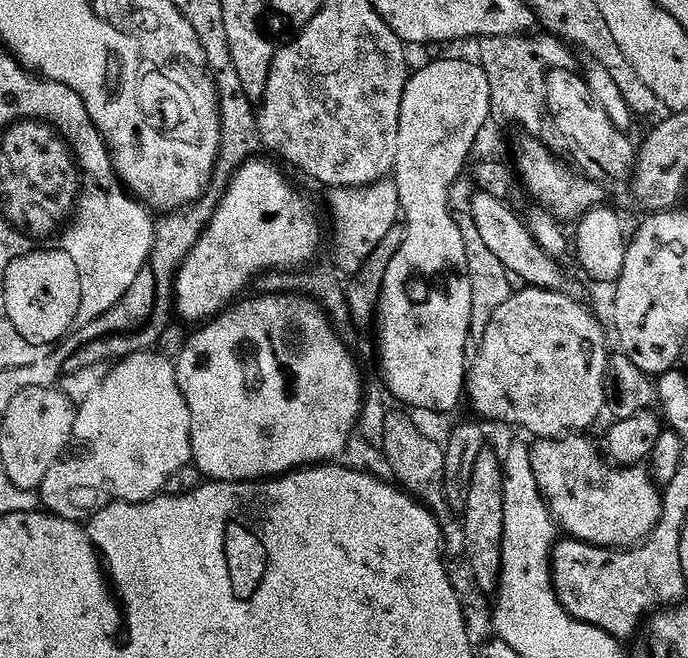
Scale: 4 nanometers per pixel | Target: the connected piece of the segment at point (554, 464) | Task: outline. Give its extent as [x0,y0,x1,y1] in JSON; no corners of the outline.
[530,434,666,548]

